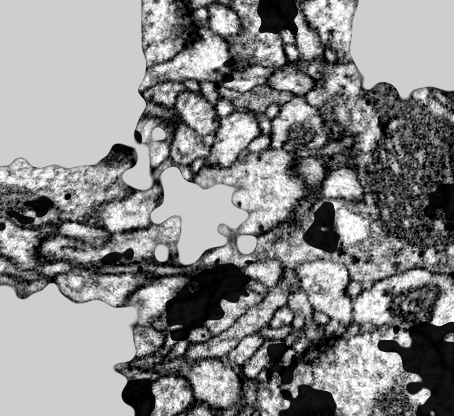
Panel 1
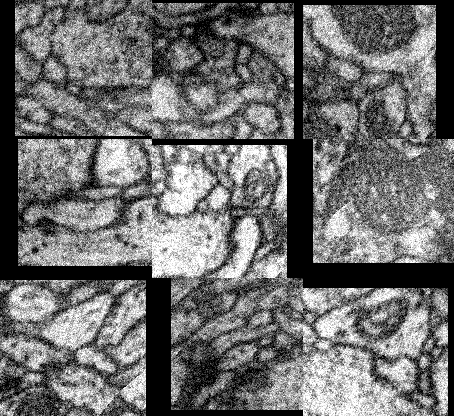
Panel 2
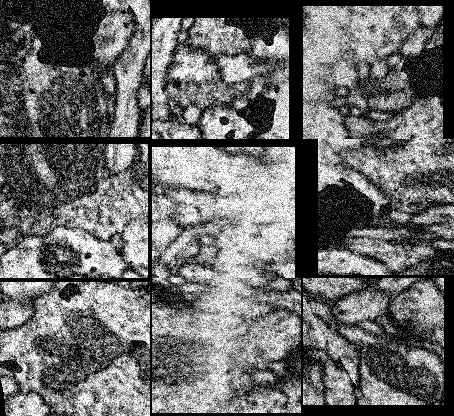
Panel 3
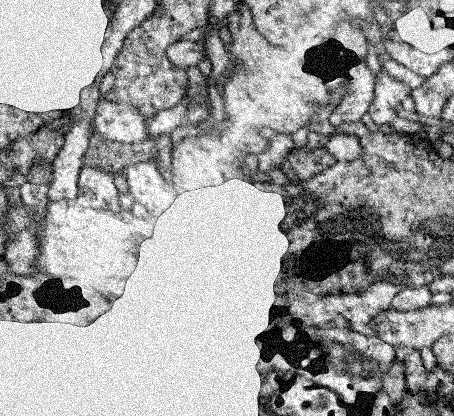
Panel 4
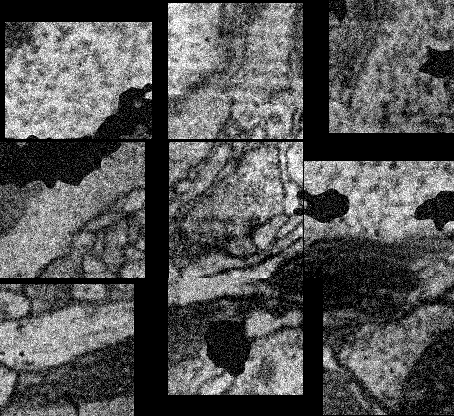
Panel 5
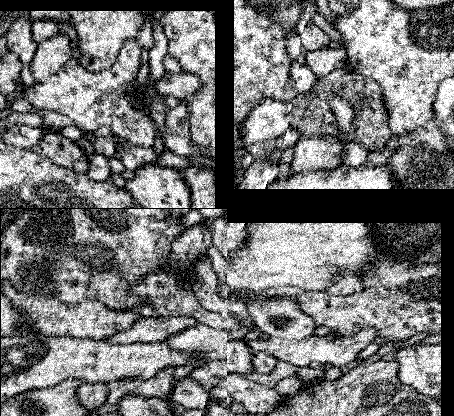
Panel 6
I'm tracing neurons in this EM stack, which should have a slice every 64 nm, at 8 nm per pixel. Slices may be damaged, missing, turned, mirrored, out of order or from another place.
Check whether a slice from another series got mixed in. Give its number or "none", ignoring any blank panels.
5

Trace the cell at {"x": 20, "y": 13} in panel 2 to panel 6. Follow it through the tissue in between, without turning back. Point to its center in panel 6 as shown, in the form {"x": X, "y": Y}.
{"x": 20, "y": 39}

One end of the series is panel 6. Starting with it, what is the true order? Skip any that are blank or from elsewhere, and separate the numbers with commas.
6, 4, 3, 1, 2

